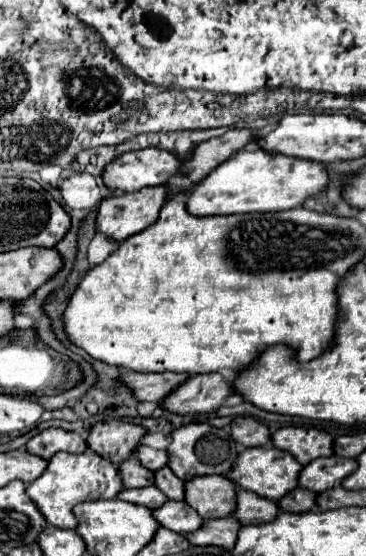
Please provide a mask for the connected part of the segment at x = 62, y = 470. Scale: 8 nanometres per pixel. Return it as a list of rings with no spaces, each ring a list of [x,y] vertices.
[[[85,450],[81,454],[69,454],[69,452],[53,454],[41,478],[27,484],[27,496],[33,500],[33,504],[37,504],[37,508],[41,508],[41,514],[47,520],[47,524],[65,530],[69,528],[73,530],[77,526],[77,518],[71,512],[75,504],[85,500],[115,498],[119,490],[121,490],[121,476],[117,468],[109,460],[95,454],[93,450]]]

